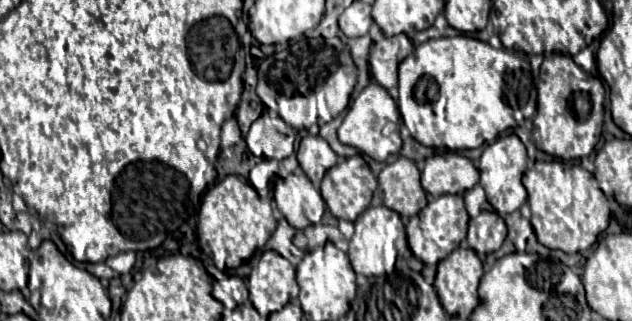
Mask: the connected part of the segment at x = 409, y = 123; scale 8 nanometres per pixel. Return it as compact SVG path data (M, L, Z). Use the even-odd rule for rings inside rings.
M468 36L428 40L428 42L416 47L414 52L408 58L404 58L398 66L398 90L400 90L398 110L400 110L400 116L402 116L402 120L404 120L404 124L410 130L414 140L418 140L420 144L424 144L428 148L436 148L436 150L458 152L458 150L480 148L484 144L492 144L492 140L496 140L502 132L511 129L514 132L516 127L526 128L531 135L532 118L524 118L522 112L524 106L514 108L514 112L512 112L512 108L504 102L504 96L502 96L506 74L520 69L521 66L522 60L518 52L494 48L488 42L480 42L480 40L474 40ZM424 74L430 74L438 82L439 97L436 101L428 100L426 92L422 92L424 88L418 88Z

